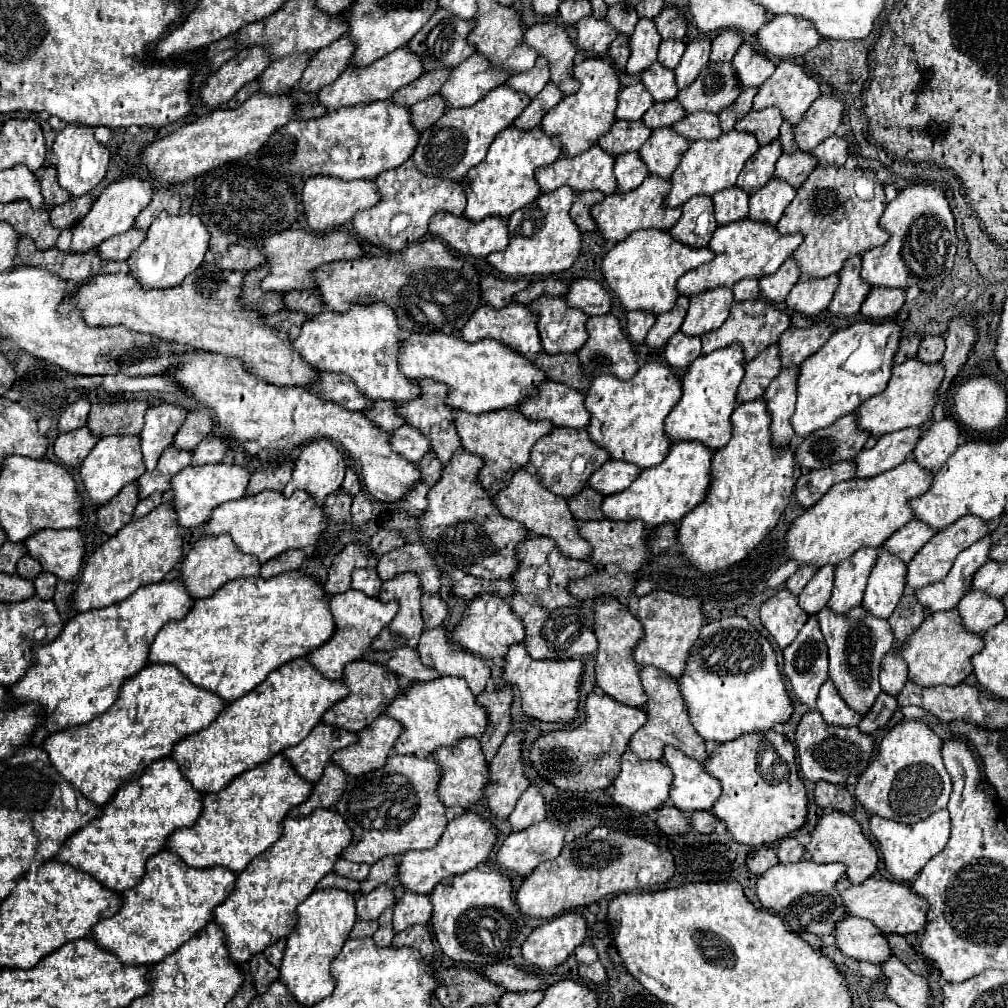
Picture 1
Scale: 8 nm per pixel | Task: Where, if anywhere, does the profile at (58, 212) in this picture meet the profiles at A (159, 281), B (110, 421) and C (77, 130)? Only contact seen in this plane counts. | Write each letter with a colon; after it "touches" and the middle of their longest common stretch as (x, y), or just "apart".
A: apart
B: apart
C: touches (82, 195)

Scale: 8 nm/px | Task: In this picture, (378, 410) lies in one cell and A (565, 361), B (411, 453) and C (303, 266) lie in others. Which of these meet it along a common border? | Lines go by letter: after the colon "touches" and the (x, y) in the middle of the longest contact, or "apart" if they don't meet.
A: apart
B: touches (396, 428)
C: apart

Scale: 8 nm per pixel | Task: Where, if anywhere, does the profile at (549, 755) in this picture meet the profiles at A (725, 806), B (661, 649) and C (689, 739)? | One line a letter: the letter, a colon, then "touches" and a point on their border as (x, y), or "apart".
A: apart
B: apart
C: touches (637, 729)

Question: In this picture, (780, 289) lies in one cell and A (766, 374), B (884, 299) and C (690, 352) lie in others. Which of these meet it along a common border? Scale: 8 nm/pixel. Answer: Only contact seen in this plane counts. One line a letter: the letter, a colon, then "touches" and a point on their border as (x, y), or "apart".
A: apart
B: apart
C: apart

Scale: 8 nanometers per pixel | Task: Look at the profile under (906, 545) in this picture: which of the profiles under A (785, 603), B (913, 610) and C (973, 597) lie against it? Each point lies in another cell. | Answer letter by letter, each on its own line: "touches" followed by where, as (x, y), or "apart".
A: apart
B: apart
C: apart

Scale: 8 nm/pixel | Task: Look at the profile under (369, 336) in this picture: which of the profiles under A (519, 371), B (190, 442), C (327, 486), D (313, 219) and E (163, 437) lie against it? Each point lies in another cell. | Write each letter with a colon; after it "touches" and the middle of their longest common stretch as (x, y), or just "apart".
A: touches (397, 361)
B: apart
C: apart
D: apart
E: apart

